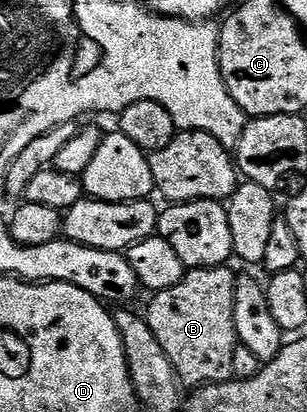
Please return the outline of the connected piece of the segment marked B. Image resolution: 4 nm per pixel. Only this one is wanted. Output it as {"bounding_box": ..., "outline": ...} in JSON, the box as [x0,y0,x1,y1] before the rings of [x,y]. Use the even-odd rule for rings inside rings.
{"bounding_box":[147,265,239,388],"outline":[[[223,265],[216,266],[215,268],[207,268],[206,270],[189,270],[183,276],[183,280],[179,284],[175,284],[175,288],[156,291],[156,293],[150,297],[153,299],[149,302],[149,314],[147,313],[149,327],[151,328],[151,332],[155,332],[155,340],[159,340],[159,348],[163,348],[163,352],[167,352],[167,360],[171,360],[178,379],[180,379],[186,387],[204,388],[218,382],[234,381],[232,357],[235,356],[235,350],[239,343],[237,333],[235,332],[235,292],[233,291],[233,287],[237,285],[238,275],[236,273],[232,274],[229,269],[230,267],[228,265]]]}

